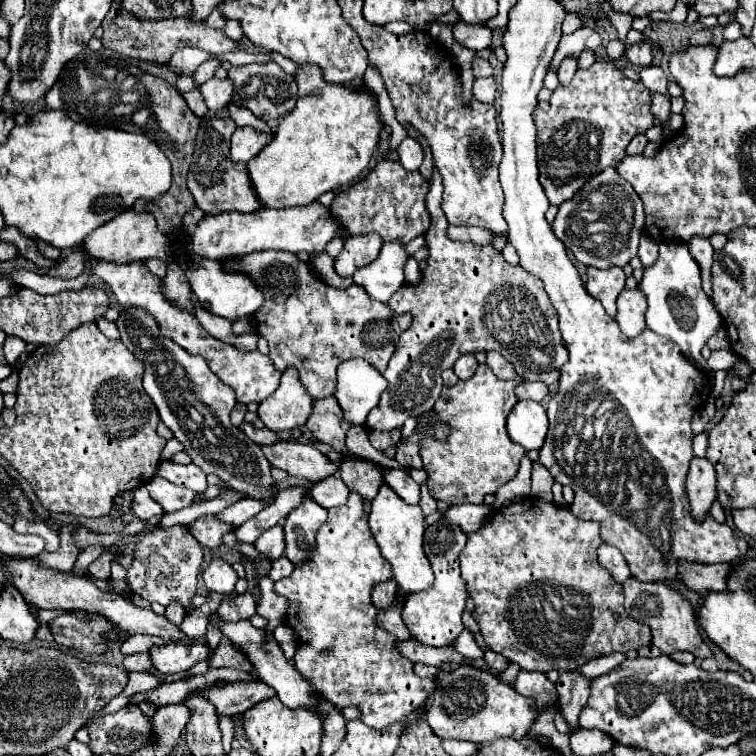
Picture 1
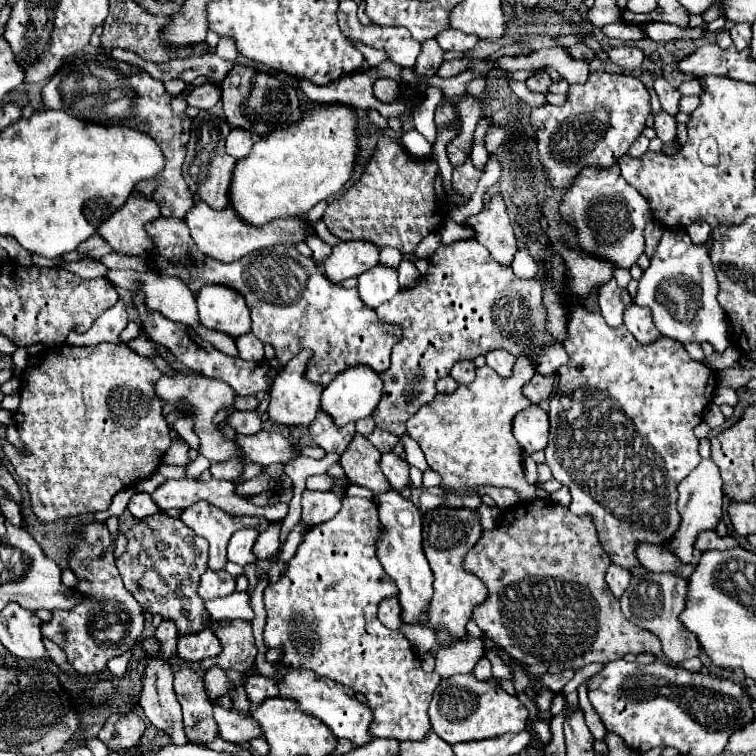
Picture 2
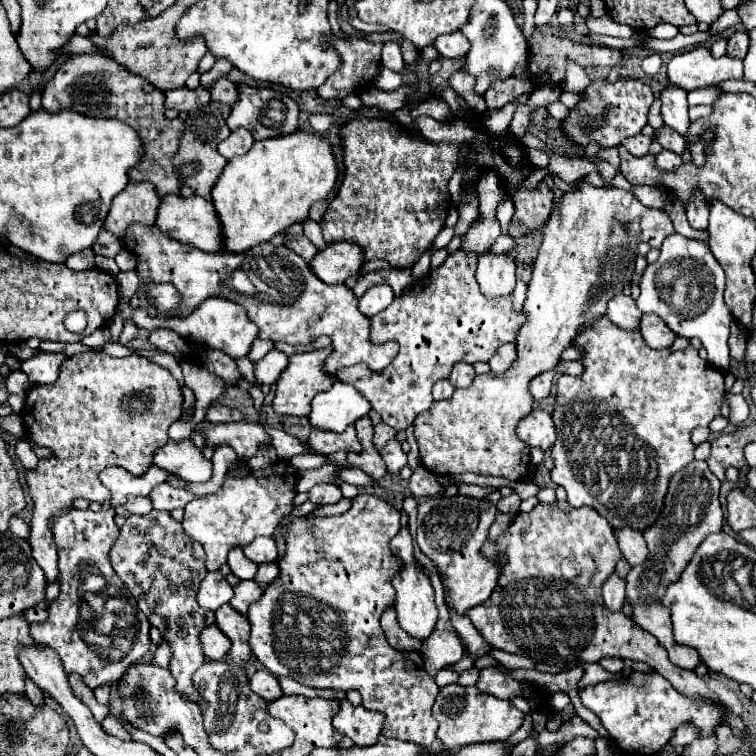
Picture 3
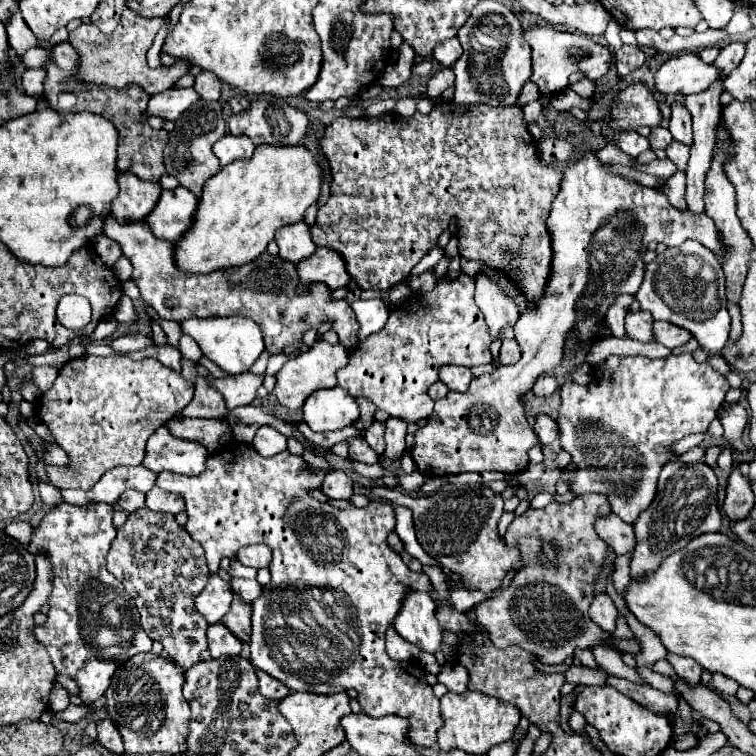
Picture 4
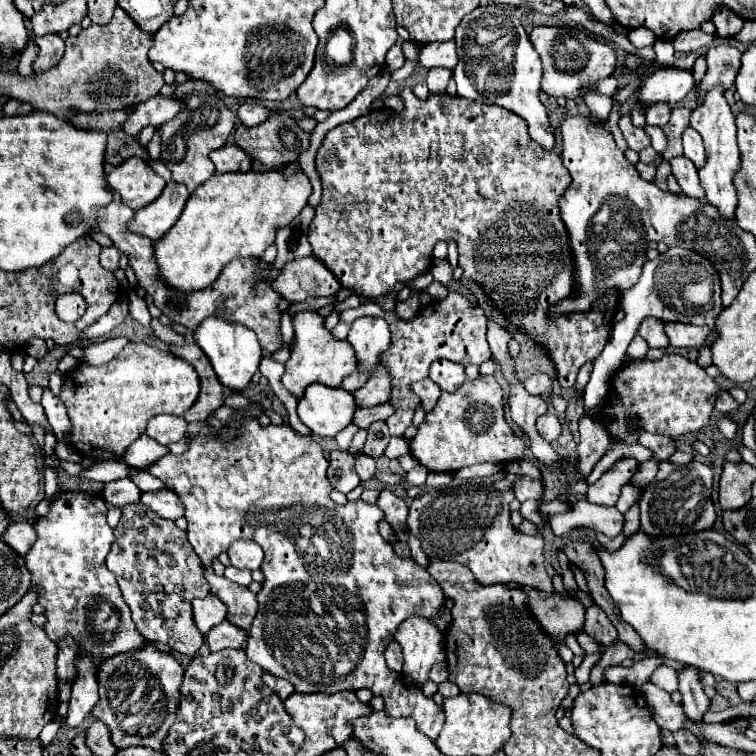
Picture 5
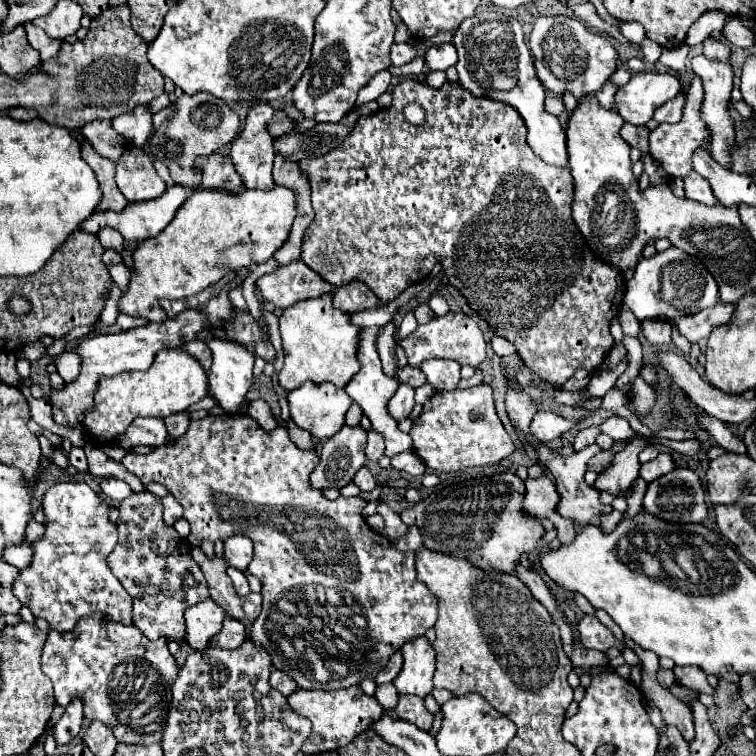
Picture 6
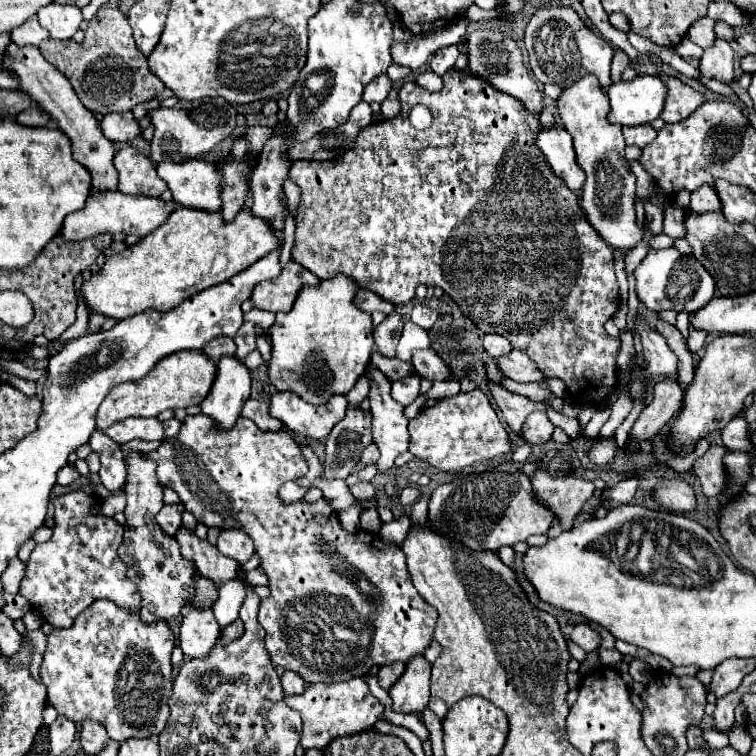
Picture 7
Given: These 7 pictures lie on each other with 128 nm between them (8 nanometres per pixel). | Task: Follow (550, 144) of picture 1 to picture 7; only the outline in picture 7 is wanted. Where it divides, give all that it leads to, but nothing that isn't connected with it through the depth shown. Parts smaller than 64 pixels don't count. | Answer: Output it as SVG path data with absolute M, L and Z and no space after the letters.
M662 76L662 80L664 80L666 88L668 88L664 110L660 114L660 118L664 122L680 122L680 120L688 118L700 104L706 102L702 92L698 92L692 86L680 82L678 78Z

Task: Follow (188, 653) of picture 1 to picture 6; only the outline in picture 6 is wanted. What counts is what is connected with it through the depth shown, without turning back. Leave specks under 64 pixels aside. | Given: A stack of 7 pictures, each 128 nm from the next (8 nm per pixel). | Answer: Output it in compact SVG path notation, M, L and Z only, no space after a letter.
M226 616L224 618L224 628L210 640L210 646L220 646L226 650L232 650L236 646L240 646L246 638L246 628L240 620Z

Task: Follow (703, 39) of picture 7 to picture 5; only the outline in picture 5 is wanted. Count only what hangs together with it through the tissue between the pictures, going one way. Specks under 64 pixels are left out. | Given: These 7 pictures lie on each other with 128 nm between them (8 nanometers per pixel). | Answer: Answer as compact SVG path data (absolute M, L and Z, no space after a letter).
M720 42L706 50L706 62L708 72L702 80L702 86L698 88L698 96L708 92L712 86L724 86L726 90L734 84L736 72L740 68L740 52L732 44Z

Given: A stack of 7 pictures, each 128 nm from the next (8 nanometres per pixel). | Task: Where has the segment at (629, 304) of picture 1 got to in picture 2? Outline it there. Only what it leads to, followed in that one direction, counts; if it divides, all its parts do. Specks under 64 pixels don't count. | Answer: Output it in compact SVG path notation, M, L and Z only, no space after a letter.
M632 304L624 312L624 326L632 332L632 336L640 344L652 344L662 336L660 330L652 322L652 312L648 308L642 308L642 306L636 306L636 304Z

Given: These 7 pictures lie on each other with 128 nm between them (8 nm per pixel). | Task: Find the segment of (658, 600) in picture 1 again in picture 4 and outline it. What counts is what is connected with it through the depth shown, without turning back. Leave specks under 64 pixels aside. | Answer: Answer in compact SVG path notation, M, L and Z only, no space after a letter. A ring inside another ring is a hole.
M670 460L668 464L664 464L658 478L656 500L652 500L646 512L640 512L634 524L636 550L630 564L632 576L640 576L642 572L654 570L664 556L682 550L692 538L704 532L720 530L716 488L716 474L704 462L684 464L682 460ZM668 654L666 660L672 664L676 676L678 676L680 680L684 680L688 686L696 686L696 684L700 684L702 668L700 668L700 664L696 664L696 660L682 658L682 656L676 656L676 654Z

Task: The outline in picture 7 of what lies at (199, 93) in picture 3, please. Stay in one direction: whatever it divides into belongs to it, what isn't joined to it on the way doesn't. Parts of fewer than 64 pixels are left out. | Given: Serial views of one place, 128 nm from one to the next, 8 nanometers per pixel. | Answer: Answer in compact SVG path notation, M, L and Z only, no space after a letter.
M132 112L106 114L100 122L100 128L102 128L104 136L112 142L130 142L136 136L140 136L140 126L134 120Z

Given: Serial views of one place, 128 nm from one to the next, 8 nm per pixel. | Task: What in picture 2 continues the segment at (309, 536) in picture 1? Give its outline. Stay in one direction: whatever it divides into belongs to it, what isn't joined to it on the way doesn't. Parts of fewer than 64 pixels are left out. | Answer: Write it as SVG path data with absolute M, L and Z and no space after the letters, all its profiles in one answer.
M304 490L302 494L302 520L306 526L322 524L338 514L342 506L342 496L338 492Z

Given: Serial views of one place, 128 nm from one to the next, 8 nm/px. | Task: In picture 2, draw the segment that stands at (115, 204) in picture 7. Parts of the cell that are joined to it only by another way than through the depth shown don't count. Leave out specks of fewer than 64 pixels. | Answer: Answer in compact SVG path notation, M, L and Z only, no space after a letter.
M198 200L192 210L188 212L188 216L184 216L184 222L190 229L190 235L196 246L200 248L200 252L222 260L222 262L234 262L240 260L242 256L248 256L248 252L260 250L260 248L268 248L268 246L276 246L276 244L298 244L298 242L306 242L306 238L310 234L314 234L312 228L306 226L304 218L286 218L286 220L274 220L270 224L266 224L264 228L256 228L250 224L244 224L234 210L230 208L222 208L222 210L214 210L208 204L204 204L202 200Z

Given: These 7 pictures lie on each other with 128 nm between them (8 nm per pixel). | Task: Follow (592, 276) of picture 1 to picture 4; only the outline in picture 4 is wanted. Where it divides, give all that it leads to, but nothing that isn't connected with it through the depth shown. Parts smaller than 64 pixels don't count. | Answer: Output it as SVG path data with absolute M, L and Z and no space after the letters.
M642 310L630 312L626 316L626 334L640 342L654 342L652 324L654 324L654 318L650 312L642 312Z

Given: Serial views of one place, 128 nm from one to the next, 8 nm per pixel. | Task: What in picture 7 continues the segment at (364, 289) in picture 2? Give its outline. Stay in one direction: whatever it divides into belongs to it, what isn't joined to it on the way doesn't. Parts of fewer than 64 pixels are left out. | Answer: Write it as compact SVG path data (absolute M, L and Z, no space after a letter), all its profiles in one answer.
M370 366L370 378L372 378L372 388L370 388L368 400L370 400L370 410L374 414L372 434L374 434L374 442L380 450L380 458L378 458L376 466L378 466L378 474L386 474L392 470L396 456L400 456L408 450L408 440L410 440L408 418L404 416L404 406L398 404L396 400L392 400L392 396L390 396L390 380L380 370L376 370L372 366Z

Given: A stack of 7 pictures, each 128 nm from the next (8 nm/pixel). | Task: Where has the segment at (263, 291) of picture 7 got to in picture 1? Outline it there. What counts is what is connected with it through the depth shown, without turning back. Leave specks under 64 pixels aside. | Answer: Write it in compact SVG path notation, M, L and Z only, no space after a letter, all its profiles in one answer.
M376 234L346 238L342 252L334 258L334 270L342 278L352 276L352 272L356 272L356 268L362 268L362 266L370 264L372 260L376 260L382 244L384 242Z

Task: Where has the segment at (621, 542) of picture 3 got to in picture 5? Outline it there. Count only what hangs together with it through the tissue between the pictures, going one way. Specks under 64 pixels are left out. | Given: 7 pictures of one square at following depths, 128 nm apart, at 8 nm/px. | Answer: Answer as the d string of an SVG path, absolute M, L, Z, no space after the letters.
M572 494L570 498L564 498L572 504L572 508L568 512L562 514L554 514L550 518L550 528L556 536L564 536L566 532L582 526L582 528L590 528L594 532L604 532L608 538L614 538L622 532L624 526L624 516L612 506L612 508L604 508L598 504L592 504L586 500L584 494Z

